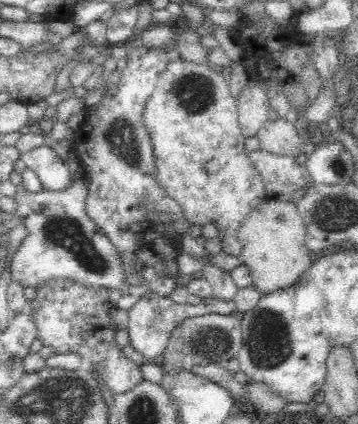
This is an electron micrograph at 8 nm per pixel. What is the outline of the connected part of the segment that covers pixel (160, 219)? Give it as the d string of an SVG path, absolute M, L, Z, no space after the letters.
M141 43L128 50L128 64L120 71L118 83L110 87L100 103L89 106L84 113L86 123L76 128L76 136L71 151L83 167L83 174L90 179L86 211L98 227L110 238L118 250L125 274L138 276L145 290L161 296L170 296L185 283L178 267L178 257L184 253L182 241L190 233L192 222L182 208L182 204L172 198L158 180L156 152L150 138L150 132L144 124L144 109L152 95L157 79L169 67L171 61L164 48L151 48Z

